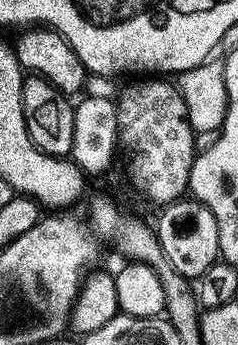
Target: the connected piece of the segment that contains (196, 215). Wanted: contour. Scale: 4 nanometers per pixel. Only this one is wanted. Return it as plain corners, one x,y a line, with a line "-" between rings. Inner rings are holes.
192,197
180,199
160,212
161,220
155,223
159,245
175,273
190,281
204,280
205,275
215,264
222,262
219,245
219,221
207,205
198,203

